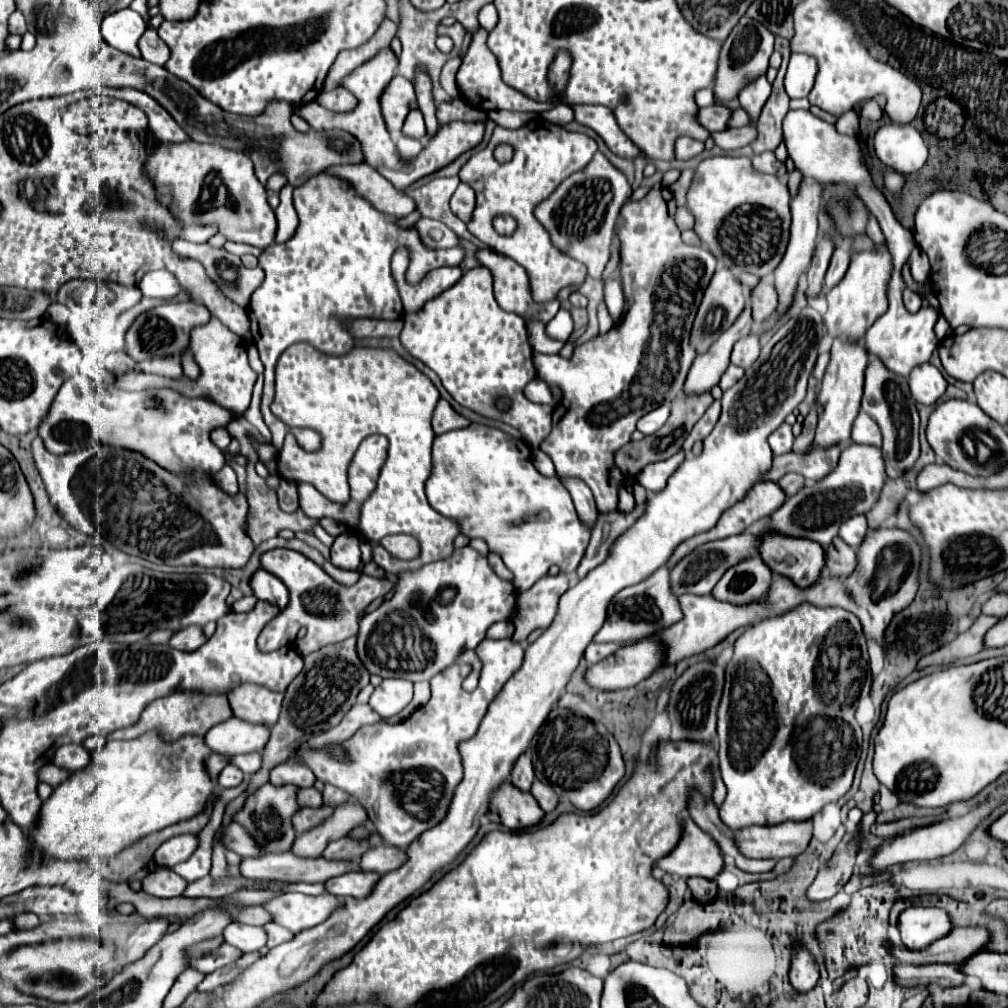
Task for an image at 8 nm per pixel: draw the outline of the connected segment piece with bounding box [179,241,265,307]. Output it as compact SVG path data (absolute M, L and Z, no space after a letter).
M181 241L181 255L201 261L207 277L239 307L249 305L249 297L255 287L263 283L263 269L247 269L241 257L225 251L225 247L213 247L209 243L189 243Z

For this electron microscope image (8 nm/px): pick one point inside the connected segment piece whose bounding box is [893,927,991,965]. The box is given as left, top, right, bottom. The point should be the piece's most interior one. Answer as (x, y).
(962, 942)

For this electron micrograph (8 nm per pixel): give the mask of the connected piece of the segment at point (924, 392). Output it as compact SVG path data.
M923 363L911 371L909 387L911 387L911 395L915 397L915 401L923 405L933 405L945 393L947 381L935 365Z

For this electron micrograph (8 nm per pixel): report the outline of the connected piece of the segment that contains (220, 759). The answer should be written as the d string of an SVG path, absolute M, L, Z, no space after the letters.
M211 753L211 755L207 757L205 769L207 769L207 773L209 773L209 777L211 777L213 783L217 781L217 775L221 773L221 769L227 765L227 759L229 759L229 757L225 757L225 755L215 755L215 753Z

